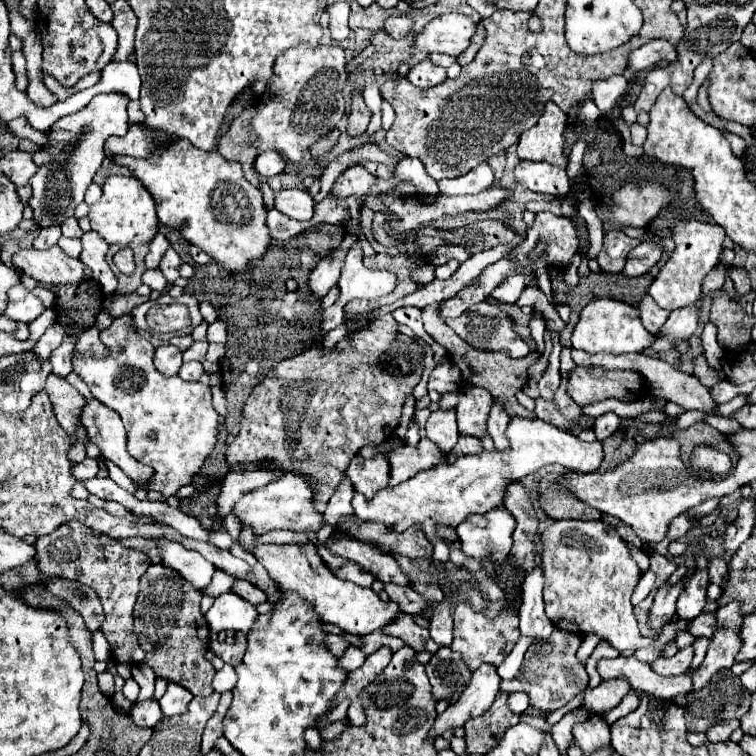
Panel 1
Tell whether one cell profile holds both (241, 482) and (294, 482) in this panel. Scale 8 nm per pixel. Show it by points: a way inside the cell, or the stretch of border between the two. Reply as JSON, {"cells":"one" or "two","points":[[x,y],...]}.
{"cells":"two","points":[[232,511],[235,503],[243,495],[282,479],[283,475],[286,475],[288,472]]}

